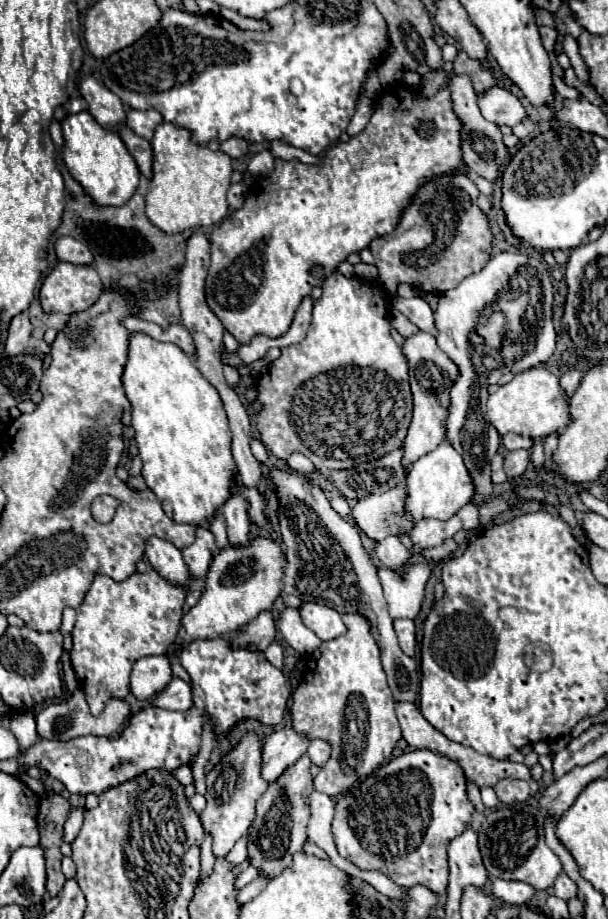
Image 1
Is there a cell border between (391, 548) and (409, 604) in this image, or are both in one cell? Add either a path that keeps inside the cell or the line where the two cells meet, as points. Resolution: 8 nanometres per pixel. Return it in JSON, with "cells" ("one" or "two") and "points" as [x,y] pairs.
{"cells":"two","points":[[377,564],[383,565],[385,568],[389,568],[389,570],[395,570],[395,572],[402,572],[402,569],[405,569],[412,561]]}

